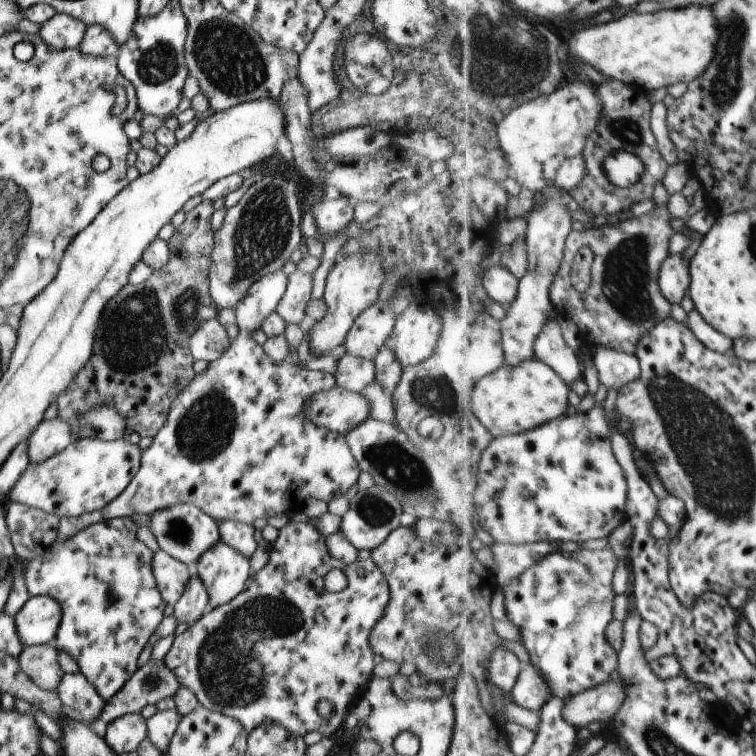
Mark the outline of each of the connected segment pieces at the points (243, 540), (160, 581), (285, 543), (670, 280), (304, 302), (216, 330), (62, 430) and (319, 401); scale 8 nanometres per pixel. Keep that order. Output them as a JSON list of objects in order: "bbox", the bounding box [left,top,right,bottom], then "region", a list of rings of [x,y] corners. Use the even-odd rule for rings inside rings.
[{"bbox":[218,520,258,562],"region":[[[223,520],[218,522],[218,532],[220,532],[220,540],[234,548],[238,554],[242,554],[242,558],[246,558],[250,562],[254,552],[258,548],[254,538],[253,526],[235,520]]]},{"bbox":[151,550,192,605],"region":[[[160,550],[154,553],[151,566],[162,600],[166,605],[175,605],[192,578],[188,565]]]},{"bbox":[163,520,390,738],"region":[[[294,520],[279,530],[278,538],[270,546],[268,562],[254,574],[254,578],[248,582],[247,587],[236,598],[222,606],[213,608],[210,612],[204,613],[204,616],[198,622],[194,622],[182,634],[175,636],[172,646],[168,650],[168,654],[164,656],[163,661],[175,674],[179,684],[188,688],[188,690],[191,690],[197,696],[200,705],[205,706],[208,710],[222,712],[226,716],[238,720],[242,724],[243,730],[246,730],[248,734],[252,733],[256,726],[262,726],[264,722],[270,720],[270,722],[276,722],[276,724],[284,726],[286,731],[298,737],[303,738],[309,732],[320,732],[324,737],[330,737],[332,733],[343,726],[350,708],[350,700],[362,696],[368,690],[369,682],[373,677],[373,668],[375,667],[375,654],[370,646],[370,632],[376,626],[376,622],[382,618],[389,600],[390,589],[386,578],[384,578],[380,567],[372,558],[366,560],[356,559],[354,562],[346,564],[343,560],[334,558],[330,554],[325,536],[318,532],[318,528],[314,524]],[[334,568],[342,570],[347,578],[346,588],[335,593],[328,592],[324,588],[324,578]],[[320,700],[328,700],[328,702],[334,704],[334,712],[328,718],[320,716],[320,712],[316,708]]]},{"bbox":[659,254,692,305],"region":[[[681,254],[671,255],[661,269],[659,284],[670,302],[680,305],[692,285],[691,260],[686,262]]]},{"bbox":[276,269,312,324],"region":[[[296,269],[287,276],[287,289],[280,299],[276,312],[288,324],[300,324],[312,294],[312,273]]]},{"bbox":[188,319,231,363],"region":[[[218,319],[209,320],[188,340],[188,350],[194,361],[212,363],[230,346],[231,340]]]},{"bbox":[28,416,74,464],"region":[[[58,416],[52,420],[42,420],[28,442],[28,458],[30,462],[40,464],[48,458],[62,452],[72,441],[74,436],[68,422],[60,420]]]},{"bbox":[304,386,370,435],"region":[[[334,386],[308,398],[304,414],[316,426],[344,435],[370,418],[370,404],[362,394]]]}]

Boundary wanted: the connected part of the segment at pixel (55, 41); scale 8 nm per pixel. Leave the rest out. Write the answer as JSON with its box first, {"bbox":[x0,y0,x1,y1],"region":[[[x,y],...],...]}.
{"bbox":[38,13,87,49],"region":[[[57,13],[41,26],[38,34],[51,48],[78,49],[86,30],[87,26],[79,19],[65,13]]]}

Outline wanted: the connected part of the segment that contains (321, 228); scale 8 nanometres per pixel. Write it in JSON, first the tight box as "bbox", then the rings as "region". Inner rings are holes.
{"bbox":[312,196,353,241],"region":[[[343,196],[338,200],[324,199],[323,202],[312,206],[318,237],[325,241],[335,236],[335,232],[343,230],[346,225],[353,221],[353,202]]]}

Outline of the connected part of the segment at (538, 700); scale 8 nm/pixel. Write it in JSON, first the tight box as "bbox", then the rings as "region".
{"bbox":[512,664,553,712],"region":[[[533,664],[525,666],[512,693],[514,702],[529,710],[542,712],[552,696],[553,691],[542,672]]]}

